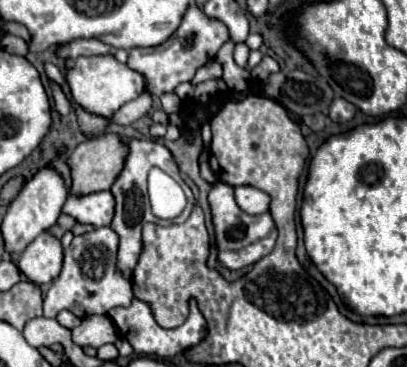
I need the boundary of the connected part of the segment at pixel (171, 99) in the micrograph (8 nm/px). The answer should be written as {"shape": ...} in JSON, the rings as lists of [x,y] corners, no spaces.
{"shape":[[[165,93],[165,95],[161,95],[161,105],[163,105],[163,111],[165,111],[167,115],[171,115],[173,111],[177,111],[177,109],[179,109],[179,103],[181,103],[181,99],[179,99],[175,93]]]}

